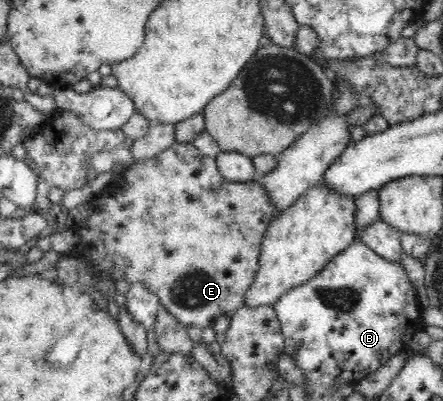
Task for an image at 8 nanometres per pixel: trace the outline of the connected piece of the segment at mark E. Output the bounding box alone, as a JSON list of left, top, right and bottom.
[49,141,274,334]

